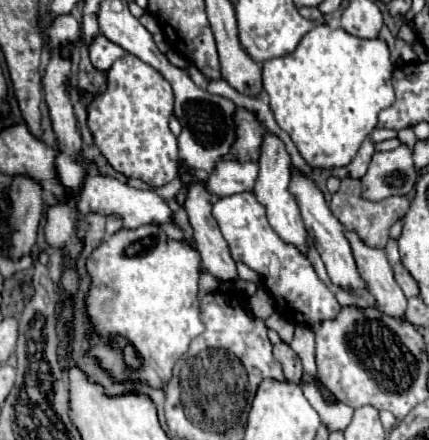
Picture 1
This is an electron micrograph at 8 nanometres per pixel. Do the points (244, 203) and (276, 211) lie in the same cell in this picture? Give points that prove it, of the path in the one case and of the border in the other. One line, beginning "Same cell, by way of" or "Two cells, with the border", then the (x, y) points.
Two cells, with the border (253, 191), (257, 202), (260, 202), (265, 207), (269, 224), (279, 235), (279, 238), (283, 242), (295, 246)

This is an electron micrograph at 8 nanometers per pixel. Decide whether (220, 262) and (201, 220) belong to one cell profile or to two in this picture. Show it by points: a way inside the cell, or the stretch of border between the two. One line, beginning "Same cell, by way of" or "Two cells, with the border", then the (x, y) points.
Same cell, by way of (209, 260)

